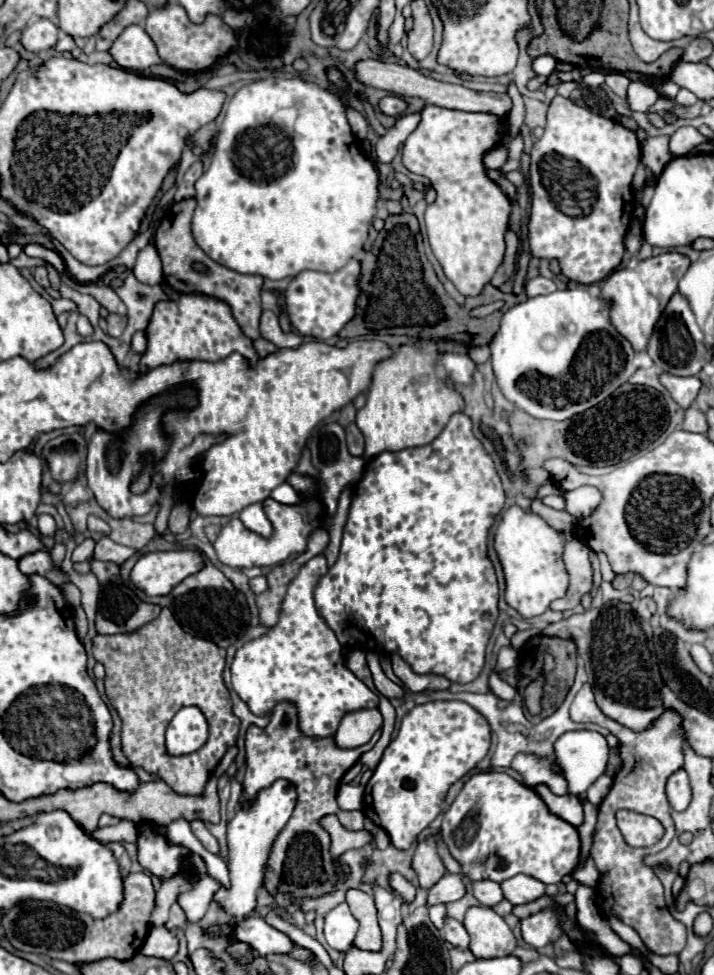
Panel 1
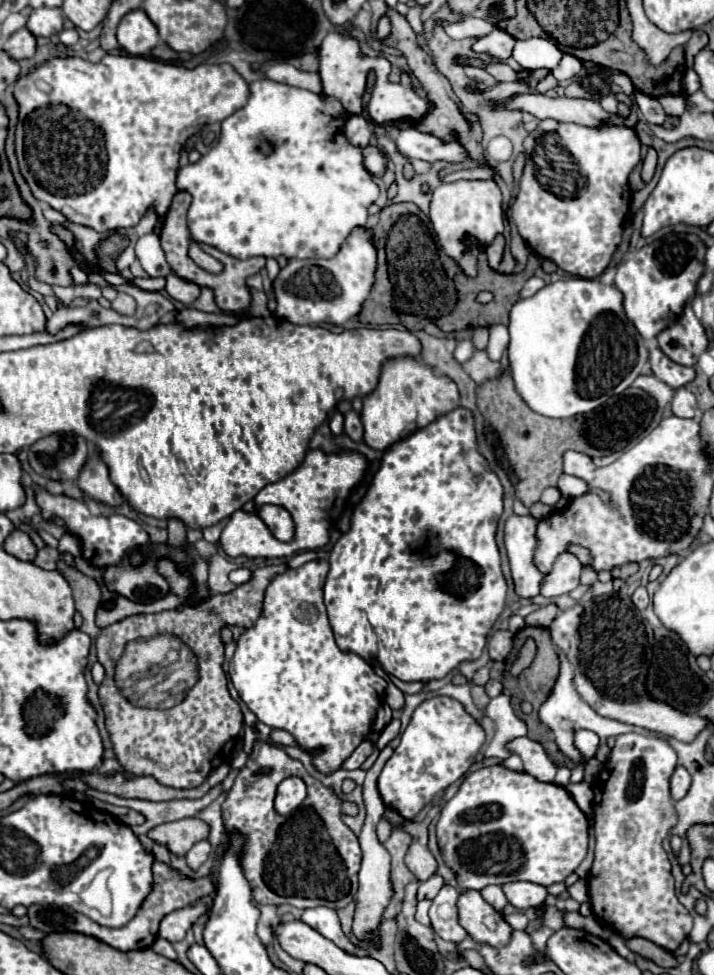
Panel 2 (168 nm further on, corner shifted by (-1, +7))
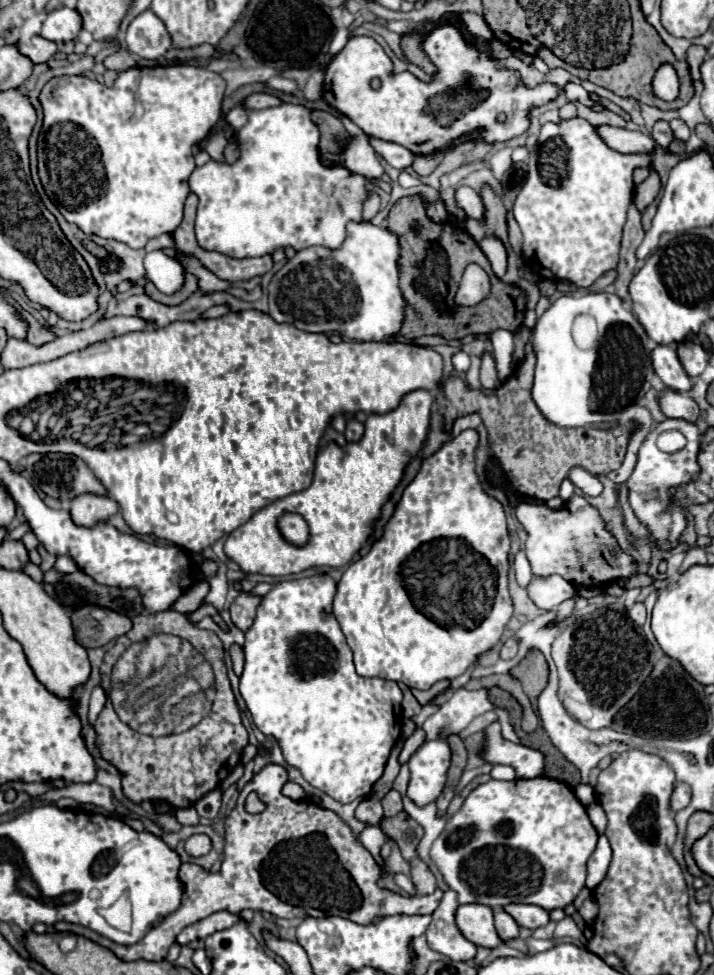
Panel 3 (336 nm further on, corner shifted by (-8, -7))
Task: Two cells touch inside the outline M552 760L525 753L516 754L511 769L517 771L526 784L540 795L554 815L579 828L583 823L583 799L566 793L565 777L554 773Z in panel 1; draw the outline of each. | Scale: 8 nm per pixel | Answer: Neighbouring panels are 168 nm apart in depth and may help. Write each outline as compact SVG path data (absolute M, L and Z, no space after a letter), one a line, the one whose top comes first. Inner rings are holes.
M525 753L516 754L512 760L511 769L517 771L523 779L523 784L535 787L536 784L546 784L556 796L566 794L565 777L554 773L552 760L546 757L535 757Z
M536 784L533 789L540 795L544 804L548 806L548 809L554 815L568 821L569 824L574 825L576 828L579 828L583 823L583 799L569 793L556 796L546 784Z

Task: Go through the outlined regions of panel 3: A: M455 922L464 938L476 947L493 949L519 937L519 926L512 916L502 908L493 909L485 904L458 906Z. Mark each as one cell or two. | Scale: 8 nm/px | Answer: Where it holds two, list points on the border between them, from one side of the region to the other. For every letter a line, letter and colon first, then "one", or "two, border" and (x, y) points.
A: two, border (493, 909), (495, 930), (503, 942)

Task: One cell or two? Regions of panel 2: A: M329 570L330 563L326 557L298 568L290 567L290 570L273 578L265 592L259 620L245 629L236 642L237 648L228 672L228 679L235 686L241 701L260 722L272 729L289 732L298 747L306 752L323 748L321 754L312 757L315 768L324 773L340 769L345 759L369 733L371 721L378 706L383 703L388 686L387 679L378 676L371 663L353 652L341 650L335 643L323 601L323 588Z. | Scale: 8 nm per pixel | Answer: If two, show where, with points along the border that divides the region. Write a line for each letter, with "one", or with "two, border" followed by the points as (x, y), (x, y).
A: one

